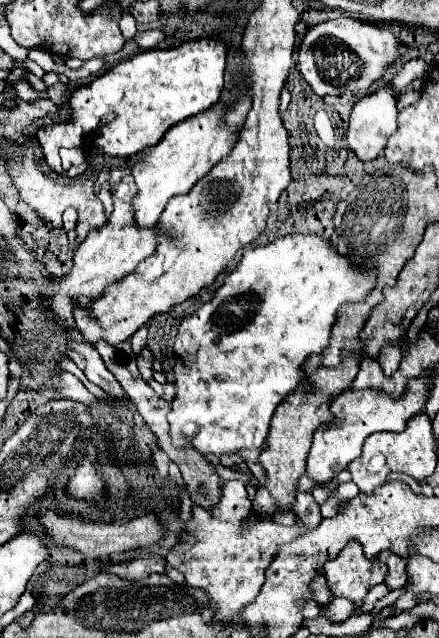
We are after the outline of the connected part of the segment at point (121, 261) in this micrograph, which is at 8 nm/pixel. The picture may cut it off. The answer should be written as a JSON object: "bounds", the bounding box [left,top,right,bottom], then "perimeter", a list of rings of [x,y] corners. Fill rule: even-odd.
{"bounds":[35,174,159,332],"perimeter":[[[131,174],[123,176],[121,182],[113,186],[113,212],[109,216],[109,222],[99,230],[91,230],[87,234],[87,238],[75,248],[73,266],[65,276],[51,280],[49,284],[45,284],[39,290],[35,302],[41,308],[41,318],[45,322],[55,320],[55,324],[59,326],[61,332],[67,332],[69,328],[76,328],[71,303],[73,296],[80,296],[78,298],[79,304],[87,304],[87,302],[97,298],[105,286],[109,286],[115,280],[121,280],[141,260],[145,260],[147,256],[153,254],[153,250],[157,246],[159,232],[155,230],[155,226],[151,226],[151,228],[137,228],[135,226],[133,206],[131,206],[131,200],[135,194],[137,194],[137,186],[135,186]],[[61,320],[67,322],[68,328],[59,324]]]}

